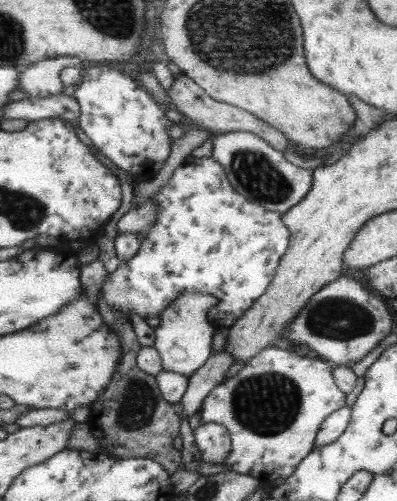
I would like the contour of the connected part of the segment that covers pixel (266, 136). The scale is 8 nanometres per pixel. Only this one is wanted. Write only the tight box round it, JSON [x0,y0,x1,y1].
[167,73,290,150]

